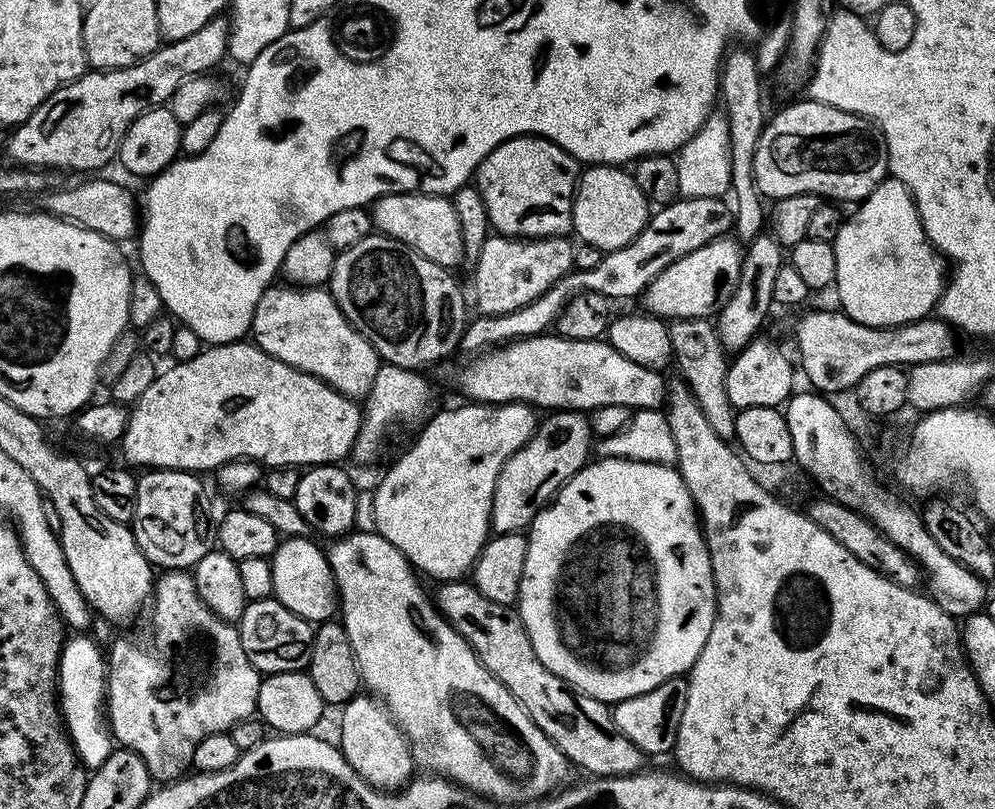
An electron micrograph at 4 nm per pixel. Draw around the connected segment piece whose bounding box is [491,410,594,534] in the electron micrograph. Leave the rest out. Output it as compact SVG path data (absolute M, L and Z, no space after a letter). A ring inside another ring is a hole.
M563 410L553 411L551 414L539 421L536 432L524 445L515 452L510 459L504 463L498 474L498 482L494 486L492 495L492 526L491 531L499 534L501 532L518 532L527 529L532 519L540 513L559 492L560 487L568 479L579 472L585 464L589 463L588 451L594 448L594 433L589 417L582 412L566 412Z

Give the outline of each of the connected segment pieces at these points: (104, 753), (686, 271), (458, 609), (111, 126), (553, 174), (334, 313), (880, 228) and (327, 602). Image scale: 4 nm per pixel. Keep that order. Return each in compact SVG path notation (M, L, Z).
M76 634L65 643L64 653L60 655L58 703L81 764L85 769L95 770L108 760L114 740L106 727L106 712L102 707L106 700L106 656L90 637Z
M732 238L711 240L706 246L698 246L698 250L686 254L686 258L670 262L670 266L666 266L658 278L649 282L642 293L643 311L668 322L715 317L738 282L741 259L741 245Z
M450 580L439 585L434 592L434 603L440 612L468 640L477 658L518 698L518 702L530 714L530 718L562 750L569 765L585 768L588 774L602 776L632 776L645 767L645 753L616 731L612 708L605 701L580 692L566 683L558 674L546 670L534 654L530 634L524 628L519 611L515 607L490 602L477 590L475 583Z
M221 14L214 17L210 22L206 22L206 26L202 26L202 30L198 30L194 34L188 35L186 38L178 38L177 40L169 40L161 43L160 47L156 49L154 54L150 54L146 58L142 58L134 66L126 66L125 68L106 68L103 70L88 70L83 76L79 76L77 80L71 80L68 84L64 84L54 94L50 94L50 98L46 98L46 102L42 102L30 114L30 118L26 118L21 124L15 125L11 129L12 137L8 140L8 156L7 159L13 165L23 166L26 168L42 168L45 170L57 170L56 168L65 168L68 172L90 172L92 174L95 168L104 168L111 160L117 159L120 143L126 134L126 130L130 130L130 126L138 117L144 112L149 112L151 108L159 108L167 105L171 101L172 96L178 90L178 86L182 86L182 82L186 82L195 76L202 76L211 73L212 67L219 62L220 59L225 59L228 56L228 29L230 27L230 20L227 15Z
M515 136L502 142L476 168L474 183L486 202L489 225L499 235L522 240L541 240L544 236L567 237L572 232L572 207L576 186L580 182L581 165L562 146L544 136Z
M283 287L267 288L258 302L250 333L256 347L306 374L317 376L319 380L324 380L343 396L348 396L357 402L363 401L371 390L371 386L374 385L375 375L378 374L382 363L379 354L374 350L374 346L344 317L342 310L336 305L336 300L327 287Z
M886 178L871 192L864 200L859 201L855 205L856 213L853 216L849 215L844 221L842 230L838 230L838 238L834 241L836 249L836 282L834 285L834 293L840 299L839 307L844 315L850 317L854 322L862 322L866 326L874 326L875 328L893 328L899 324L909 324L915 320L923 320L929 315L928 312L937 307L940 303L940 296L944 292L946 283L946 261L936 248L928 240L927 234L924 232L922 222L918 218L918 210L916 203L913 202L911 194L908 192L908 187L900 180Z
M307 535L289 536L281 539L276 545L276 551L272 553L272 569L274 570L274 590L272 596L286 610L298 614L309 622L328 622L338 612L338 593L336 591L336 579L332 577L332 567L328 564L328 558L323 547L319 548L312 540L307 540Z

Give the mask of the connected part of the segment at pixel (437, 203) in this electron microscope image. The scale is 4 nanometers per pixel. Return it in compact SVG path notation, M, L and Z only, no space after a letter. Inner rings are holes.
M391 192L389 196L381 196L371 205L372 223L377 233L394 238L430 258L438 266L452 270L456 263L464 260L462 246L462 230L458 222L458 214L454 214L451 199L440 194L421 194L419 192Z

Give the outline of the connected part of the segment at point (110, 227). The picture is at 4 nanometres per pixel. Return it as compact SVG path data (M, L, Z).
M90 178L87 180L90 180L88 182L84 182L82 184L78 184L76 186L72 186L70 188L64 188L62 190L58 190L58 188L50 190L48 192L46 192L42 197L42 204L40 204L41 209L43 211L47 211L49 213L51 213L53 216L60 216L66 220L70 220L75 224L80 224L82 225L84 228L88 228L88 229L92 229L94 230L96 233L100 233L102 234L104 237L106 237L108 240L115 240L117 242L125 242L124 240L128 240L132 237L132 239L137 235L139 226L140 226L140 214L138 211L138 204L137 204L137 208L136 208L136 204L134 202L134 194L133 192L126 186L122 186L116 182L112 182L110 180L92 180L92 179L96 179L96 178Z

